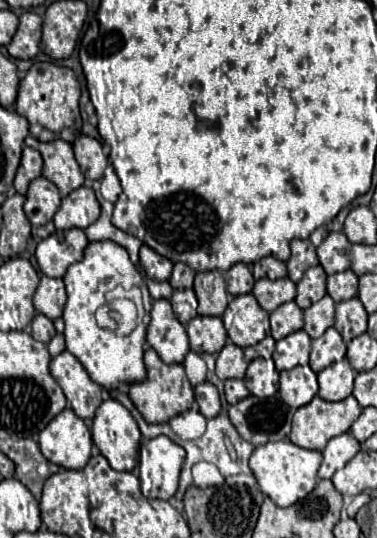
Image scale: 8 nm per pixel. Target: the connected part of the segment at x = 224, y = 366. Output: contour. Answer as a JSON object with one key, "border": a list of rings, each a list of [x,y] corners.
{"border":[[[227,342],[223,350],[217,354],[217,376],[221,380],[227,378],[243,378],[247,370],[247,362],[243,358],[243,348]]]}

